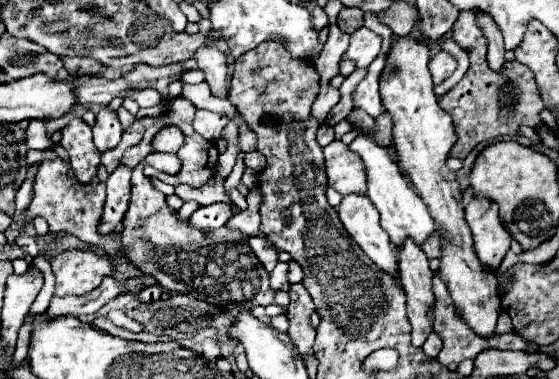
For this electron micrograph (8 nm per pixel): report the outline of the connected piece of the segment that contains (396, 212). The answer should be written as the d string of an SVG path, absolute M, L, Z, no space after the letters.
M357 135L349 143L349 149L355 151L363 159L363 163L367 167L367 179L369 179L367 197L379 209L381 227L389 233L391 243L395 245L395 249L403 247L405 239L413 239L417 245L425 243L429 239L429 235L435 231L435 223L433 223L433 219L431 219L431 215L427 211L427 205L421 201L421 197L415 193L415 189L403 177L397 163L387 153L387 149L375 145L367 135Z

